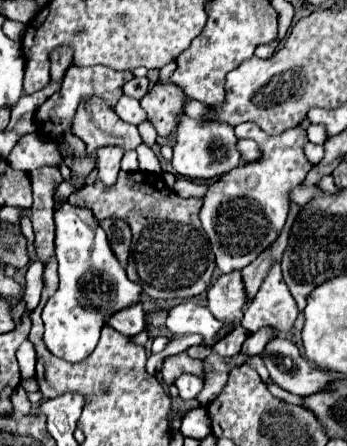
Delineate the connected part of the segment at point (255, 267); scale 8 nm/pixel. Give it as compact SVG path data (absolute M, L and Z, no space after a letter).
M292 202L292 204L290 204L288 220L286 220L286 224L284 224L284 228L282 228L278 240L276 240L270 248L266 248L266 250L264 250L254 262L250 262L250 264L242 270L242 278L244 278L244 286L246 286L246 294L248 294L250 300L252 300L254 294L260 290L260 284L262 284L262 280L266 278L270 266L272 266L274 262L280 262L280 260L282 260L282 252L284 252L284 248L288 246L290 228L292 228L292 224L294 224L298 212L300 212L300 206Z

